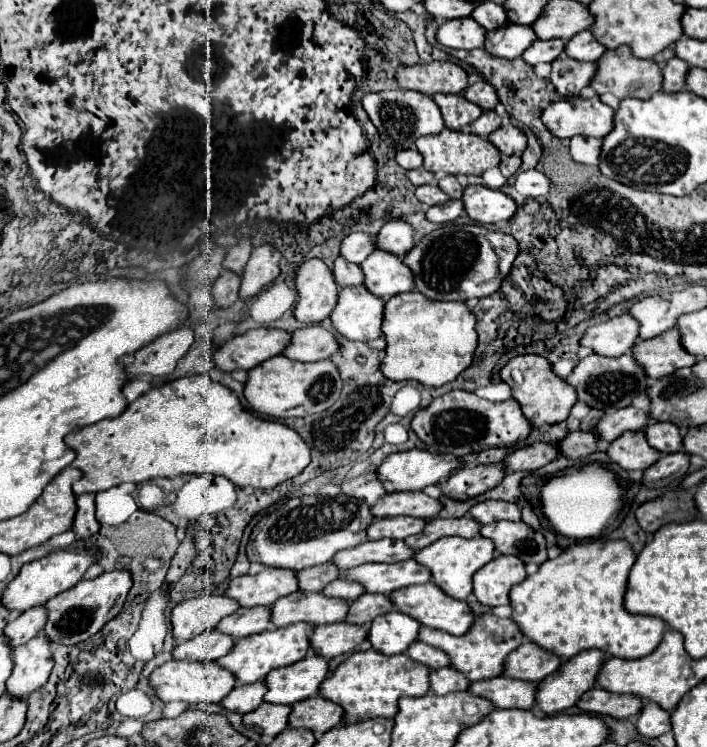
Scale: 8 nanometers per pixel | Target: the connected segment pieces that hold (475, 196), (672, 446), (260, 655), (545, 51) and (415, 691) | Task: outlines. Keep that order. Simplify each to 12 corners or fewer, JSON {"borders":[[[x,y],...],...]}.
{"borders":[[[468,186],[462,202],[480,224],[510,220],[516,202],[500,190]],[[650,422],[646,440],[658,452],[682,450],[672,422]],[[306,624],[238,640],[218,666],[236,684],[306,656]],[[536,40],[522,58],[528,64],[554,62],[562,40]],[[354,652],[322,684],[342,726],[394,718],[428,692],[408,654]]]}

